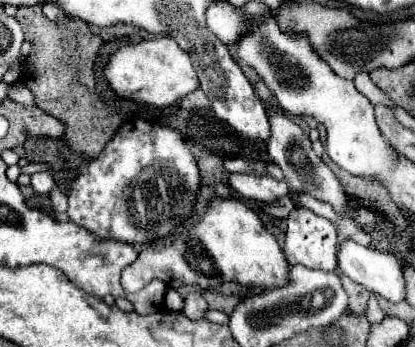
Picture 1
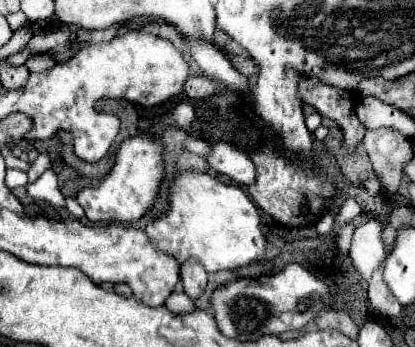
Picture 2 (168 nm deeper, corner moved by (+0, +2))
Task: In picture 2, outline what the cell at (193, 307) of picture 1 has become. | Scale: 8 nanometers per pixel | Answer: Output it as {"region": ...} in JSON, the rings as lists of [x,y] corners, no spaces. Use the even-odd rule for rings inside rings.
{"region":[[[188,261],[186,265],[182,265],[180,269],[180,279],[184,283],[184,293],[196,301],[204,289],[206,289],[206,283],[208,283],[208,275],[206,271],[202,269],[202,265],[198,265],[196,261]]]}

